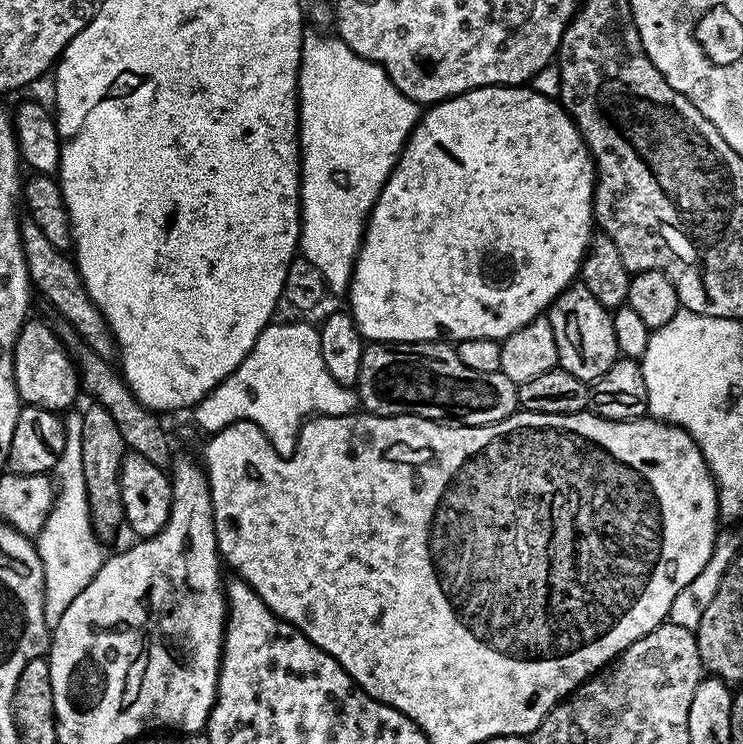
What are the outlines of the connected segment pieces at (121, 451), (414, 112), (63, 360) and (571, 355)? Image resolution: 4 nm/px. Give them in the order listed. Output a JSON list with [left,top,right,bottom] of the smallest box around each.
[[82,402,126,538],[296,35,422,293],[12,318,81,413],[546,282,620,382]]

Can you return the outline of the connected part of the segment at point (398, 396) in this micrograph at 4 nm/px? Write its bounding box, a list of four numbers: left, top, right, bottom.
[358,342,518,428]

